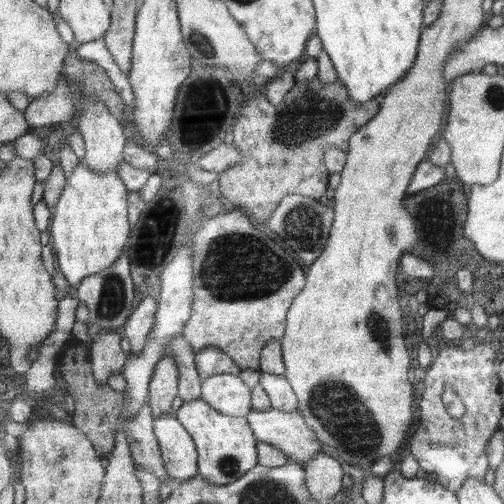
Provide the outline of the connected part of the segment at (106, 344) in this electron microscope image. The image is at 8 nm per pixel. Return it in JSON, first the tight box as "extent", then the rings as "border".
{"extent":[92,331,128,385],"border":[[[109,331],[103,336],[93,340],[92,363],[95,370],[95,378],[100,385],[108,385],[108,380],[113,374],[122,374],[128,363],[124,346],[123,331]]]}

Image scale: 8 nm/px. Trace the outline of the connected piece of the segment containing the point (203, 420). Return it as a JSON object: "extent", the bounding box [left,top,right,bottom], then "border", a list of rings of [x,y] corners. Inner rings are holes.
{"extent":[175,399,257,485],"border":[[[201,399],[185,402],[175,415],[194,438],[199,452],[198,475],[203,480],[212,484],[227,485],[247,475],[257,466],[257,440],[251,424],[245,417],[226,416]]]}

